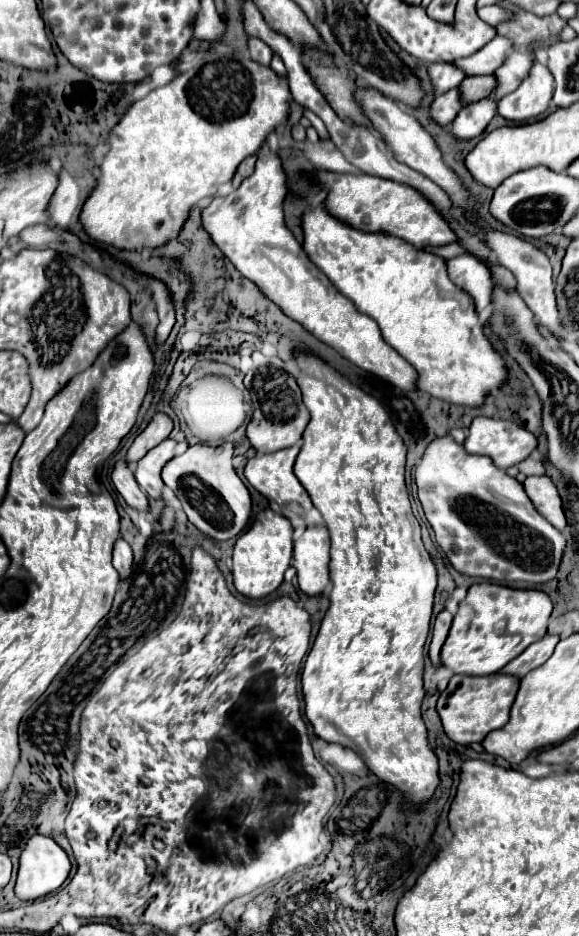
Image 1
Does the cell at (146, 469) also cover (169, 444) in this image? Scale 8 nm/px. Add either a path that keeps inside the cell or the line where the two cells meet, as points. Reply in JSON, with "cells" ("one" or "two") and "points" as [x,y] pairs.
{"cells":"one","points":[[154,454]]}

